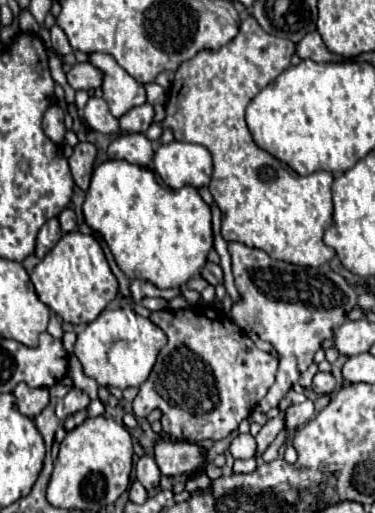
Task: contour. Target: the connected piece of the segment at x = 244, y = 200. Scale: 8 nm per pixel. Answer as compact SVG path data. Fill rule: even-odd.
M246 16L240 24L238 36L228 46L216 52L202 50L198 52L198 56L186 60L176 70L176 78L168 90L166 118L162 126L172 128L174 138L178 142L194 142L210 150L214 160L214 172L208 188L222 212L222 236L226 242L238 240L250 248L260 248L268 256L274 256L276 260L284 260L290 264L322 266L330 262L334 256L334 250L322 242L326 228L332 224L332 190L330 190L332 174L330 172L314 172L308 176L294 174L284 162L276 160L272 154L256 146L244 118L250 100L290 66L294 50L296 44L292 40L276 38L262 32L254 16Z

